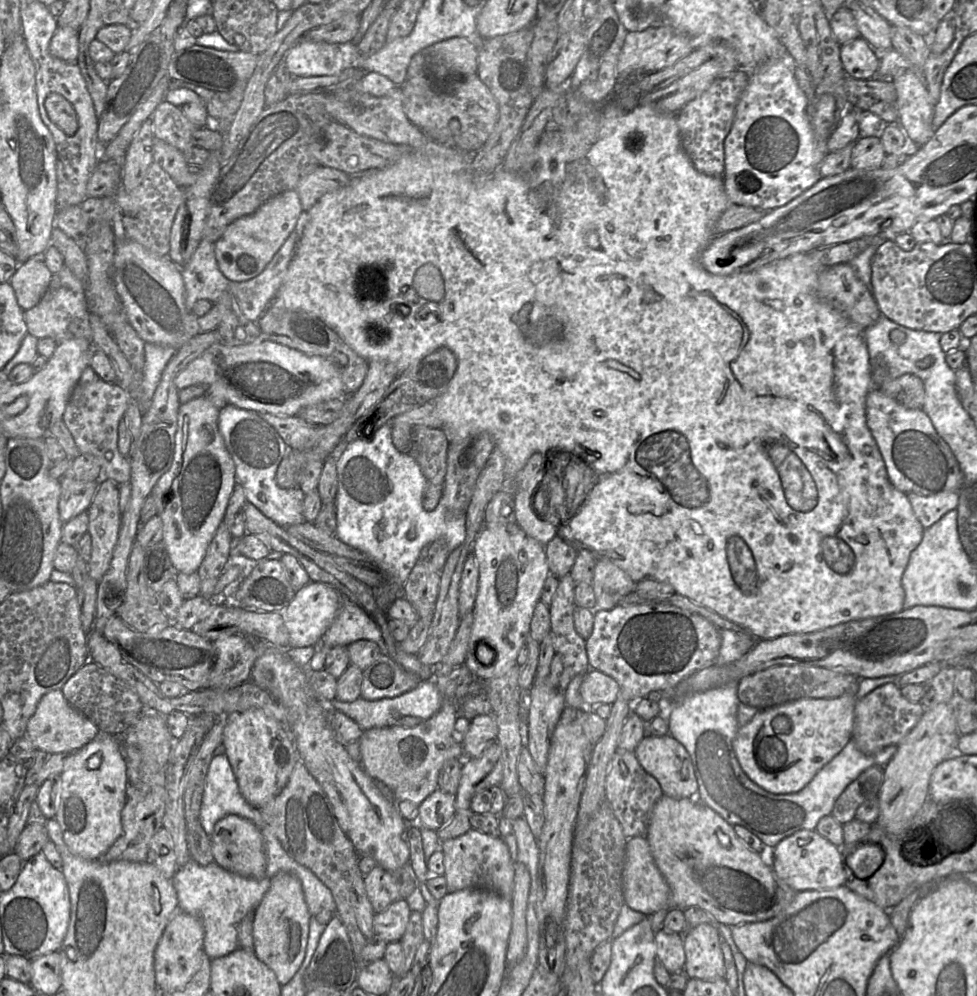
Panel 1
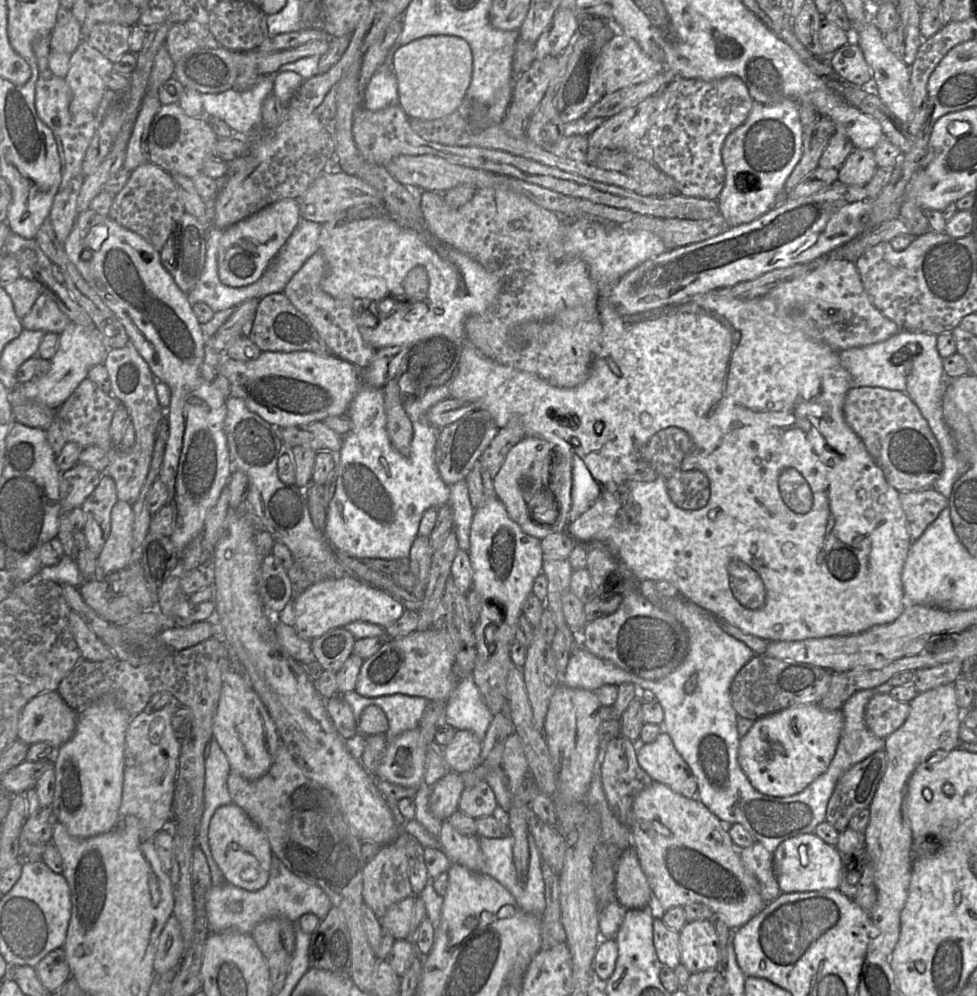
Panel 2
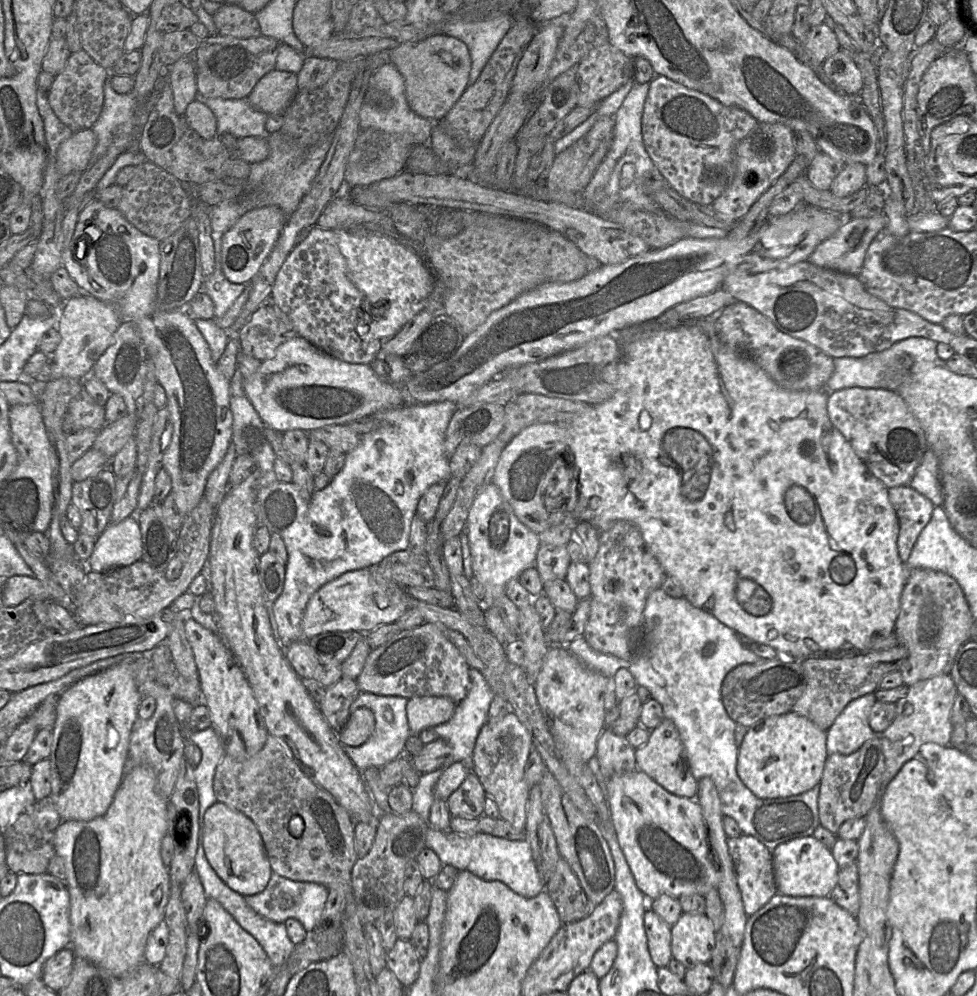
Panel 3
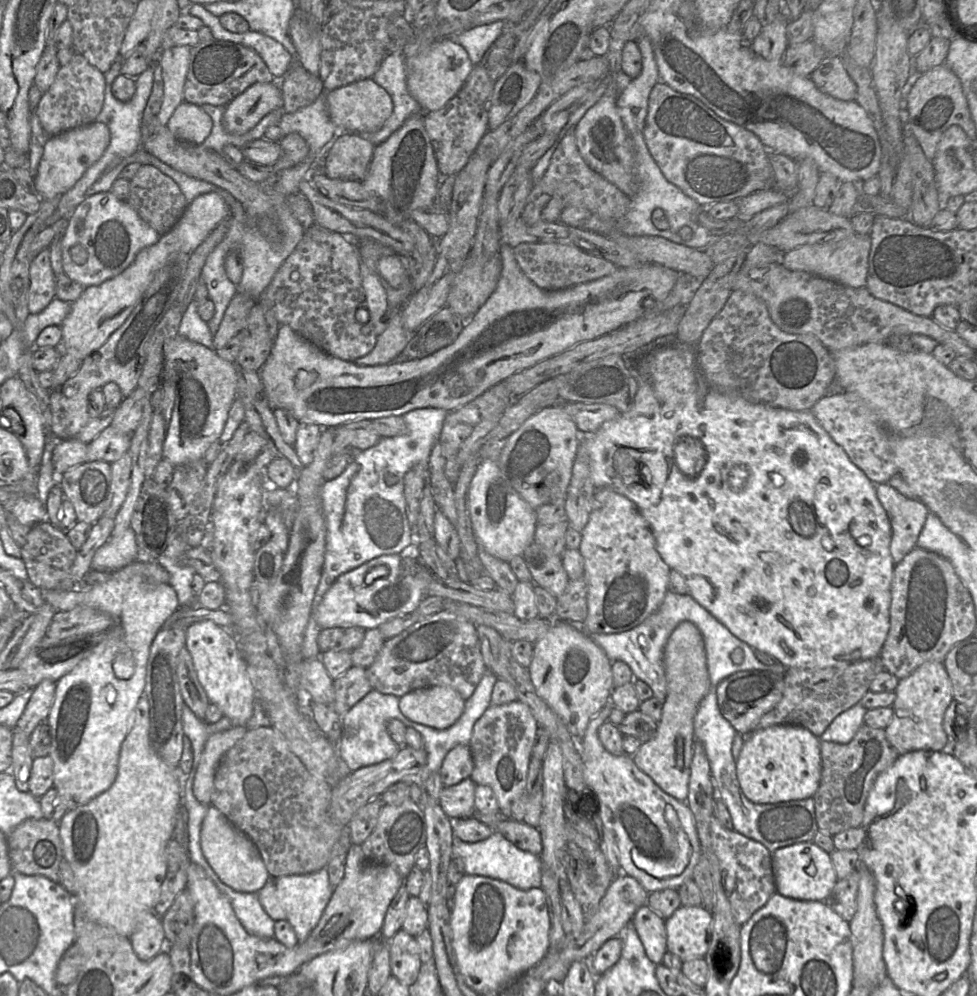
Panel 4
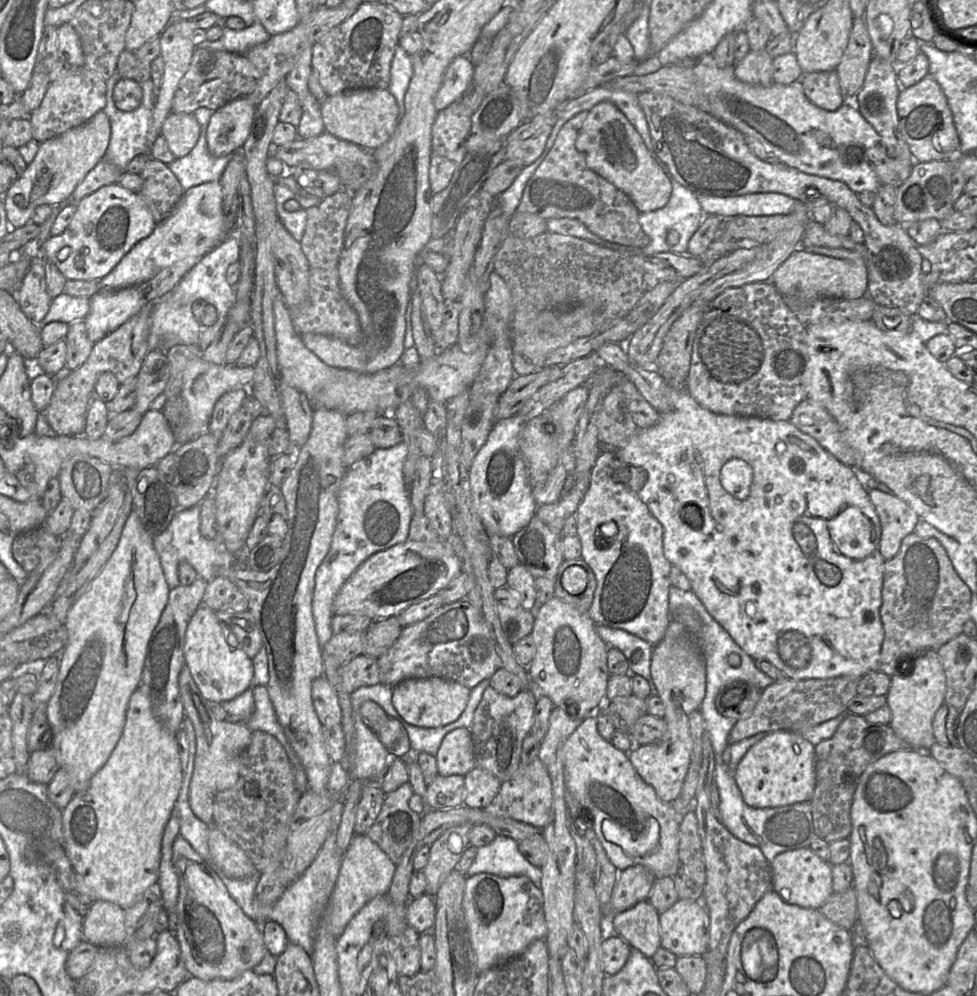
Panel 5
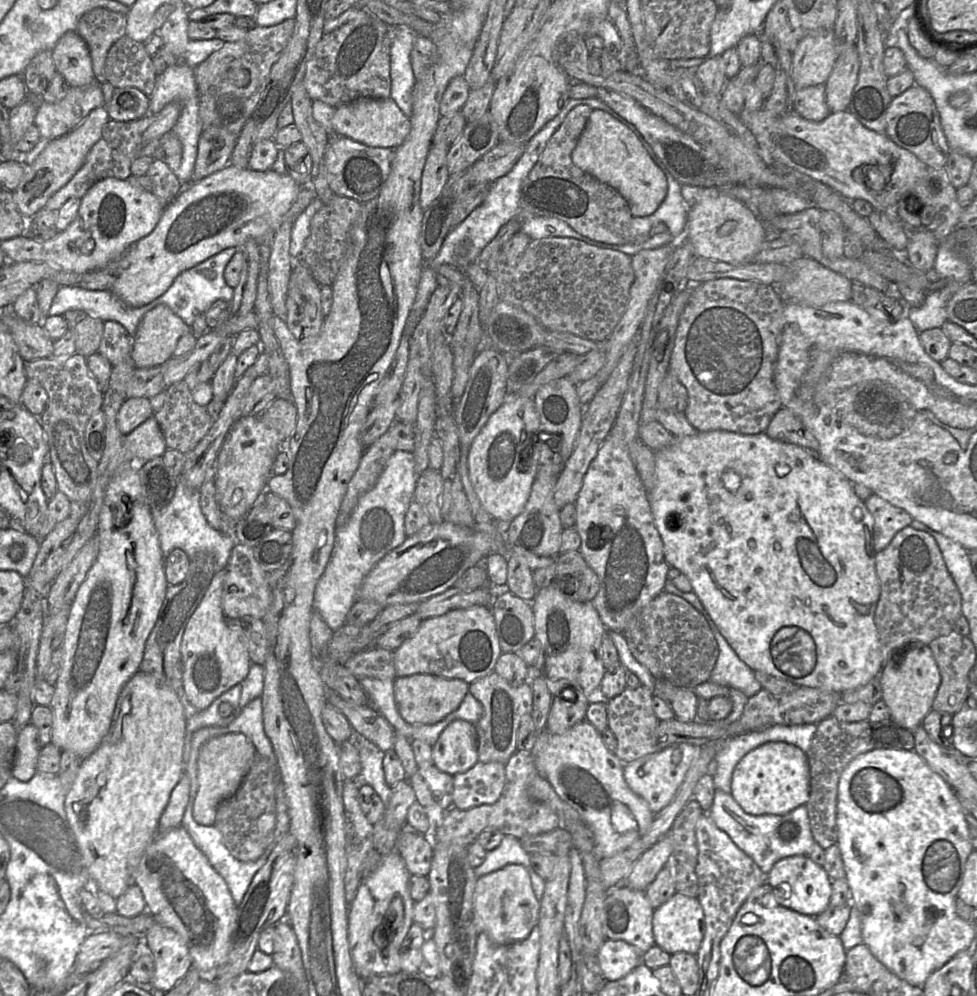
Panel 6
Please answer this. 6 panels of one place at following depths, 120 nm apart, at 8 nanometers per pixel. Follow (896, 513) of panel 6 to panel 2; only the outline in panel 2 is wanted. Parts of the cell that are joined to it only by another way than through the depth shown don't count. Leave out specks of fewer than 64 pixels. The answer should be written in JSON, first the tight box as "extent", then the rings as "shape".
{"extent":[899,489,949,543],"shape":[[[935,489],[900,492],[899,500],[906,515],[912,543],[919,539],[949,503],[949,498]]]}

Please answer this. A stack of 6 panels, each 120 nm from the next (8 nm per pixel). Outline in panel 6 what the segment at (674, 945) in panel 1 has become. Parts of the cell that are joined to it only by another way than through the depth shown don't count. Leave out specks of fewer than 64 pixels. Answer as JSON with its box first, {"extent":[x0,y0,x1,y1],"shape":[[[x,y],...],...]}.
{"extent":[602,882,655,953],"shape":[[[624,882],[609,890],[603,908],[602,929],[606,940],[623,940],[644,953],[655,945],[653,935],[653,912],[646,892],[636,890]]]}

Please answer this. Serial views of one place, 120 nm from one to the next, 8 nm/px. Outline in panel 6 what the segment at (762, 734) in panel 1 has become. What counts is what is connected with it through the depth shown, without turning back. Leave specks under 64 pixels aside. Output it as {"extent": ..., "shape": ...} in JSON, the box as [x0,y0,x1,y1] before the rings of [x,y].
{"extent":[731,742,810,815],"shape":[[[766,742],[748,752],[736,765],[731,794],[741,808],[751,815],[785,815],[805,805],[810,795],[810,771],[807,754],[785,742]]]}

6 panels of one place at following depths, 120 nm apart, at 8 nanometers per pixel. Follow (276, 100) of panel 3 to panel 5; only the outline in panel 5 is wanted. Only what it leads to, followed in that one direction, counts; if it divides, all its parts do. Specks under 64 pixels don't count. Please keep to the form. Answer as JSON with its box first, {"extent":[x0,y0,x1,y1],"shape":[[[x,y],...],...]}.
{"extent":[206,96,256,156],"shape":[[[247,96],[237,98],[215,111],[206,132],[209,152],[214,156],[241,151],[253,123],[256,106]]]}

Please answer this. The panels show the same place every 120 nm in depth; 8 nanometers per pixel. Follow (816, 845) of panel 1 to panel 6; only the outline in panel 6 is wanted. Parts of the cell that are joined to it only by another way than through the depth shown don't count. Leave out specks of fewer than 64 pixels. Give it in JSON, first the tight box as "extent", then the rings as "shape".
{"extent":[766,855,832,917],"shape":[[[794,855],[777,861],[767,874],[766,882],[773,888],[777,904],[816,917],[830,904],[832,881],[823,866],[814,863],[808,855]]]}

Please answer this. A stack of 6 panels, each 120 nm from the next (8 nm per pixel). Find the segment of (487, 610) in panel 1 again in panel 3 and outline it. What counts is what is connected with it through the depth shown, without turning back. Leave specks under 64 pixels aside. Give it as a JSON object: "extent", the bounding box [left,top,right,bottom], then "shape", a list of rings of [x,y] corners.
{"extent":[466,484,540,607],"shape":[[[488,484],[474,500],[466,522],[472,556],[473,578],[484,588],[483,607],[492,607],[493,600],[505,594],[506,583],[518,578],[525,569],[535,565],[540,546],[539,536],[514,514],[498,488]]]}

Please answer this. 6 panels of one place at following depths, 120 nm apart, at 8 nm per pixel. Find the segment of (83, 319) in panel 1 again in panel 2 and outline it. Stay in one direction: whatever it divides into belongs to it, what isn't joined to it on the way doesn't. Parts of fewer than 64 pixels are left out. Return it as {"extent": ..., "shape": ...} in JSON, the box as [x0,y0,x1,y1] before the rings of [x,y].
{"extent":[21,290,71,335],"shape":[[[48,290],[43,291],[21,321],[24,329],[52,332],[58,335],[71,322],[69,317],[60,310],[54,296]]]}

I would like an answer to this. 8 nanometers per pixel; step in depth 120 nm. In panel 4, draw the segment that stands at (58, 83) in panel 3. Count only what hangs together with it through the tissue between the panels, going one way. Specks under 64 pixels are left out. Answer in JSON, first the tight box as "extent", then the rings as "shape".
{"extent":[33,53,105,136],"shape":[[[76,53],[67,65],[60,67],[54,82],[33,113],[50,136],[91,124],[96,121],[104,104],[105,81],[105,74]]]}

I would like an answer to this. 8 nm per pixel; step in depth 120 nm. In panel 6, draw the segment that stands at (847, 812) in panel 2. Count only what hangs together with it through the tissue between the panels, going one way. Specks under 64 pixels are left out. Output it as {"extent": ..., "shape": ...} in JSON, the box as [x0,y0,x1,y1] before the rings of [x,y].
{"extent":[805,715,914,850],"shape":[[[831,715],[820,721],[810,748],[806,752],[810,771],[810,795],[805,806],[815,842],[824,850],[837,842],[838,783],[842,772],[854,758],[876,749],[914,751],[914,746],[913,732],[900,726],[891,718],[879,722],[869,719],[859,722],[844,722]]]}

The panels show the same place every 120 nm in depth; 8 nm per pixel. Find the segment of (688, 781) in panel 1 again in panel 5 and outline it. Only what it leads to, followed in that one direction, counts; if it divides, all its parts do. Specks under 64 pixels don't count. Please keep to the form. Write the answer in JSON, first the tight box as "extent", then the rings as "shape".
{"extent":[628,620,706,803],"shape":[[[671,620],[661,641],[653,647],[650,672],[665,707],[667,731],[660,741],[634,745],[628,758],[640,777],[652,786],[657,796],[670,803],[680,794],[691,763],[693,741],[689,715],[700,708],[706,691],[706,665],[701,640],[686,625]]]}

